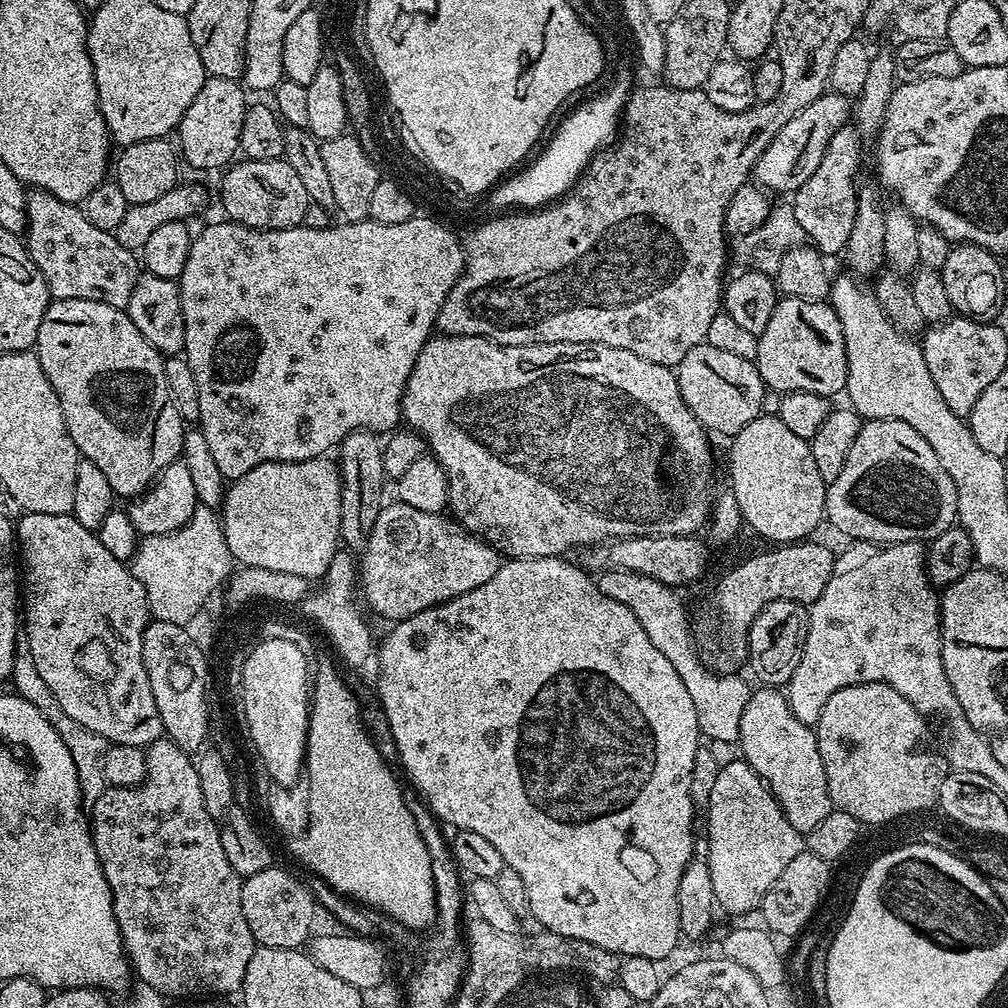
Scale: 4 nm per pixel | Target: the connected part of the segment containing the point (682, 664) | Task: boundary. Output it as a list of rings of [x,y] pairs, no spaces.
[[[619,570],[601,571],[598,583],[602,594],[634,610],[634,618],[642,622],[642,630],[646,630],[650,642],[654,642],[654,646],[658,646],[658,650],[666,654],[670,666],[678,670],[678,678],[682,678],[686,691],[694,701],[694,714],[698,714],[701,737],[708,739],[709,736],[720,744],[735,745],[740,739],[742,712],[746,710],[746,702],[752,697],[753,689],[748,688],[747,682],[740,676],[715,676],[700,661],[701,653],[697,644],[695,646],[692,642],[692,632],[688,629],[688,614],[684,610],[683,602],[680,601],[681,593],[669,584],[658,582],[658,578],[646,578],[646,574]]]

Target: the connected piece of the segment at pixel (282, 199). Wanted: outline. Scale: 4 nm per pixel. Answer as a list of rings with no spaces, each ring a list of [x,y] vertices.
[[[283,158],[279,160],[241,159],[233,163],[224,174],[224,181],[220,184],[220,204],[228,215],[225,217],[231,223],[241,224],[247,228],[298,228],[303,225],[310,201],[306,194],[306,186],[302,186],[294,166],[290,166],[287,160]]]

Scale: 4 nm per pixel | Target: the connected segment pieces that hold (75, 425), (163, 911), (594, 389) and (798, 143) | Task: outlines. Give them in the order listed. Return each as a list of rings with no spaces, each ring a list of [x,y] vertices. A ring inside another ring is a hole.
[[[52,300],[42,318],[42,326],[38,326],[38,338],[34,345],[34,351],[36,357],[42,362],[42,370],[46,374],[46,378],[50,378],[50,386],[54,386],[54,394],[58,394],[66,430],[70,434],[77,452],[83,459],[94,462],[94,466],[98,466],[98,470],[102,470],[102,474],[106,474],[106,482],[110,482],[113,493],[117,497],[139,498],[143,496],[162,469],[170,466],[175,460],[181,459],[184,451],[186,421],[181,418],[176,404],[168,398],[166,374],[164,373],[165,357],[153,344],[146,342],[146,338],[138,330],[138,326],[134,326],[134,322],[129,318],[125,309],[106,306],[102,302],[93,300]]]
[[[161,738],[149,744],[144,757],[146,758],[146,774],[144,775],[144,781],[141,784],[135,784],[133,788],[114,788],[111,786],[105,787],[102,798],[91,801],[90,804],[90,831],[92,834],[92,841],[96,847],[96,853],[100,859],[101,864],[104,865],[104,873],[108,879],[108,885],[112,891],[112,905],[114,906],[114,914],[116,915],[116,921],[120,927],[120,933],[124,939],[124,950],[130,961],[131,971],[134,973],[135,979],[140,984],[145,984],[159,992],[161,996],[165,998],[171,998],[171,996],[196,996],[195,998],[224,998],[227,997],[227,992],[239,993],[244,986],[244,979],[246,978],[246,966],[250,966],[250,958],[257,950],[257,942],[254,938],[254,934],[250,934],[250,926],[246,926],[246,914],[242,914],[242,890],[240,885],[242,883],[242,877],[234,870],[234,866],[230,866],[230,862],[226,858],[226,850],[222,850],[222,842],[220,841],[220,830],[217,821],[206,810],[206,806],[202,802],[202,785],[198,782],[198,770],[196,769],[193,757],[180,749],[180,747],[172,740],[167,738]]]
[[[440,334],[435,338],[429,339],[414,362],[414,370],[406,382],[402,416],[406,421],[407,427],[423,435],[431,455],[435,456],[437,462],[446,470],[446,478],[448,479],[448,508],[451,515],[464,529],[468,532],[473,532],[475,536],[485,540],[488,545],[495,548],[497,552],[505,557],[519,558],[521,560],[529,560],[530,558],[538,558],[539,556],[563,557],[565,554],[568,554],[571,548],[584,550],[589,546],[600,546],[605,542],[611,542],[626,536],[690,536],[699,533],[699,528],[703,524],[705,527],[709,523],[710,513],[714,507],[712,496],[712,448],[708,445],[708,439],[710,439],[709,433],[704,425],[696,421],[694,414],[686,406],[686,402],[682,402],[682,394],[678,390],[675,371],[666,366],[658,366],[658,362],[646,362],[646,358],[642,358],[638,354],[630,354],[630,350],[622,350],[621,348],[606,346],[605,344],[523,344],[522,346],[514,346],[514,350],[512,350],[512,346],[509,344],[496,344],[493,340],[487,340],[484,336],[445,336]],[[450,360],[456,360],[456,370],[460,372],[458,378],[462,380],[460,382],[462,390],[466,390],[466,392],[454,392],[454,388],[450,390]],[[460,360],[476,360],[476,364],[470,366],[470,362],[468,362],[468,368],[466,368],[466,366],[462,366]]]
[[[831,90],[819,96],[806,110],[794,114],[778,134],[774,134],[774,142],[762,150],[758,162],[752,167],[751,175],[755,183],[769,193],[788,192],[794,194],[818,170],[818,162],[822,162],[822,154],[826,154],[826,146],[830,146],[830,138],[849,123],[854,108],[849,97],[839,96]]]

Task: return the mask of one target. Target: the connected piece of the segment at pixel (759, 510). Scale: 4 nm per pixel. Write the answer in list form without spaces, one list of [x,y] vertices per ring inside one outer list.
[[[760,415],[754,422],[750,422],[750,426],[746,426],[738,435],[731,437],[730,444],[732,449],[728,452],[728,472],[732,475],[732,488],[730,488],[731,496],[738,502],[738,510],[740,511],[741,521],[745,525],[748,524],[761,536],[764,540],[772,540],[768,542],[775,542],[777,545],[790,544],[799,542],[805,538],[813,535],[812,531],[826,520],[826,513],[824,511],[824,503],[826,502],[826,494],[828,493],[826,485],[822,482],[822,474],[818,474],[818,466],[814,462],[814,454],[812,453],[812,445],[809,441],[798,438],[798,434],[793,434],[786,425],[780,421],[780,417],[773,415]]]

